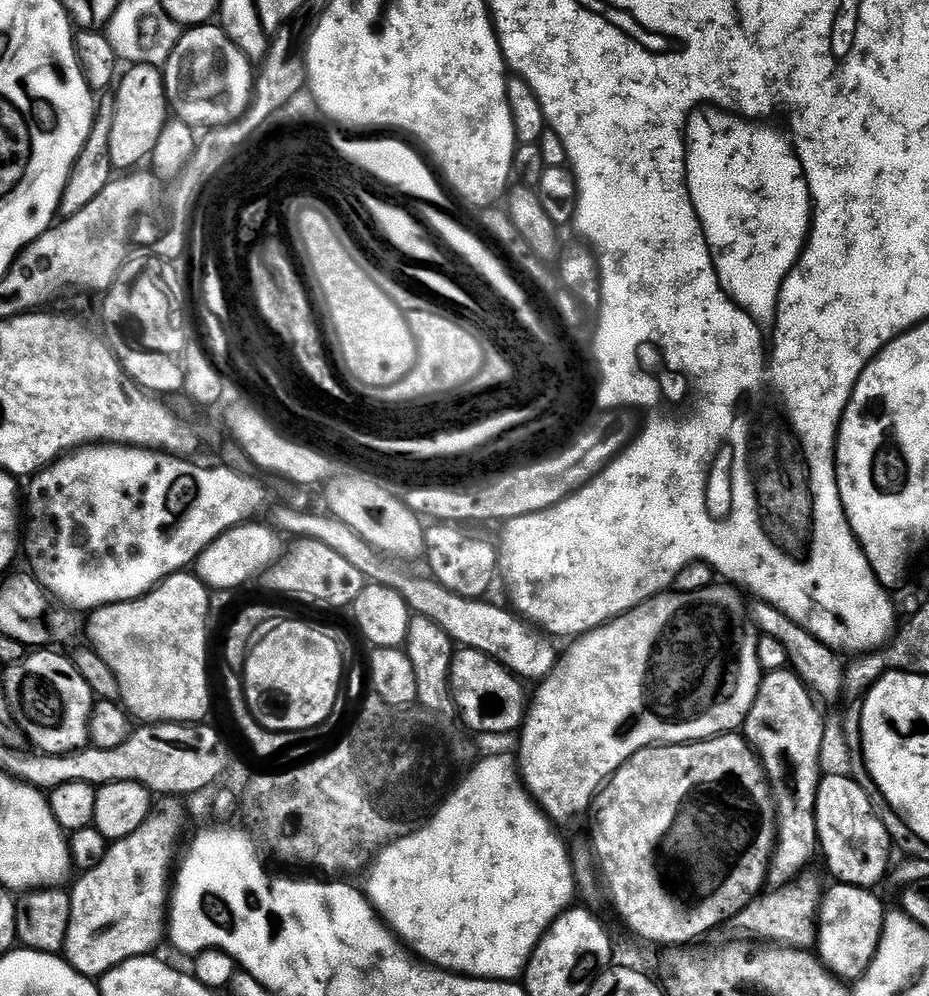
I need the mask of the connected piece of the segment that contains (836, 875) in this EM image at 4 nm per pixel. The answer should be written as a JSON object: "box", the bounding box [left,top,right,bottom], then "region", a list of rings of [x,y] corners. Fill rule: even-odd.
{"box":[816,774,894,889],"region":[[[828,774],[821,779],[820,785],[816,787],[816,829],[820,835],[819,851],[822,853],[822,860],[824,856],[829,870],[832,871],[831,879],[854,887],[875,889],[875,884],[888,872],[888,859],[892,856],[892,850],[894,851],[894,843],[876,808],[871,805],[866,790],[858,786],[858,782],[850,775]]]}

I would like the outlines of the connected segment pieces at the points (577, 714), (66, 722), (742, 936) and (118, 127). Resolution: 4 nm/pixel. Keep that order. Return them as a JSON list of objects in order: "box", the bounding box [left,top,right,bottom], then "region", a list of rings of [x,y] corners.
[{"box":[518,582,762,825],"region":[[[724,582],[713,583],[711,588],[697,592],[678,592],[669,590],[655,596],[636,608],[631,608],[616,620],[595,628],[587,636],[571,641],[572,649],[563,653],[558,670],[543,680],[540,688],[534,692],[534,703],[529,707],[524,723],[519,729],[520,752],[518,751],[518,767],[525,788],[532,793],[533,800],[544,810],[545,816],[557,825],[580,816],[593,807],[597,792],[604,787],[607,780],[620,769],[638,750],[650,748],[657,744],[690,744],[698,740],[709,740],[715,736],[735,733],[743,729],[746,718],[750,714],[750,706],[754,706],[754,698],[758,698],[758,690],[762,679],[762,669],[758,662],[757,625],[750,619],[749,609],[744,608],[745,597],[735,587]]]},{"box":[2,650,94,756],"region":[[[36,650],[25,655],[17,664],[7,665],[2,691],[6,694],[12,716],[16,719],[16,727],[24,733],[27,743],[33,749],[48,752],[51,756],[62,756],[66,752],[76,752],[88,744],[88,723],[94,697],[92,688],[82,678],[75,663],[64,656],[59,656],[56,650]]]},{"box":[722,879,822,949],"region":[[[801,879],[783,890],[765,891],[751,900],[733,920],[723,925],[722,932],[736,942],[763,942],[768,946],[815,949],[822,888],[808,879]]]},{"box":[110,64,170,170],"region":[[[133,64],[127,70],[114,88],[116,105],[114,127],[110,130],[110,162],[116,170],[132,170],[143,165],[140,163],[151,157],[170,119],[163,71],[155,64]]]}]

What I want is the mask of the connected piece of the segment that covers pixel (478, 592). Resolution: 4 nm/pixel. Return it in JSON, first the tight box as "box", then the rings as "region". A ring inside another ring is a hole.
{"box":[424,523,500,600],"region":[[[429,523],[424,529],[424,556],[433,580],[446,586],[446,590],[454,590],[454,594],[478,600],[487,597],[492,583],[498,580],[500,554],[495,539],[487,540],[482,533],[472,531],[476,530],[463,524]]]}

